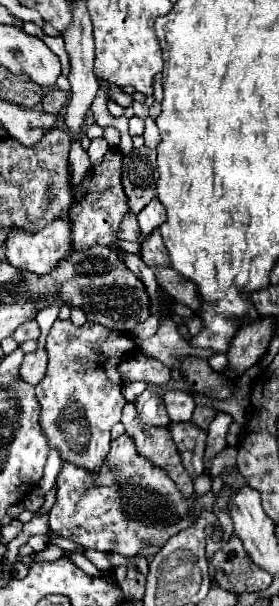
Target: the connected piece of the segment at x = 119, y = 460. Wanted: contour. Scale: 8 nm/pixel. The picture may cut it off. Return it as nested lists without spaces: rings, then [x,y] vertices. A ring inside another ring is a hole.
[[[123,434],[111,440],[111,450],[99,472],[91,474],[73,464],[63,464],[57,476],[57,502],[49,512],[49,530],[85,548],[133,558],[147,546],[161,548],[173,534],[193,526],[203,510],[213,512],[217,506],[229,514],[229,500],[235,492],[225,484],[219,494],[197,496],[193,492],[185,496],[163,468],[155,468],[153,462],[137,456],[133,440]]]

